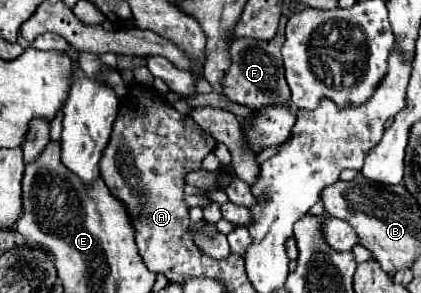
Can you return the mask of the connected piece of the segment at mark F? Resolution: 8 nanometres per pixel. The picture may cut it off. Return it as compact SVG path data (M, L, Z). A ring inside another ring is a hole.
M286 17L280 19L278 33L270 41L258 41L258 39L234 39L232 41L230 45L232 65L222 79L222 91L230 101L246 105L250 109L290 103L290 89L284 79L282 55L280 55L282 41L284 41L284 27L286 27Z

